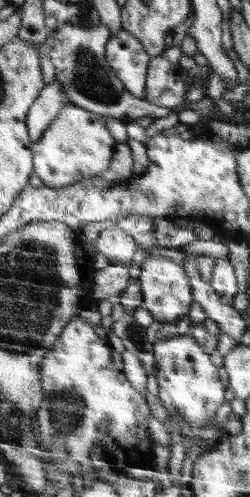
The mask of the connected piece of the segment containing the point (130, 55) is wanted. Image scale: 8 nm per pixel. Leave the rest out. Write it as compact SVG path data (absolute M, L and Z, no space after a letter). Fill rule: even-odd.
M124 29L116 37L111 38L106 46L105 60L113 68L114 74L130 94L141 99L145 99L145 82L148 78L148 66L151 58L150 54L142 49L142 42Z

